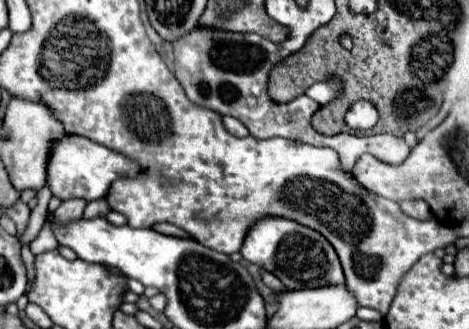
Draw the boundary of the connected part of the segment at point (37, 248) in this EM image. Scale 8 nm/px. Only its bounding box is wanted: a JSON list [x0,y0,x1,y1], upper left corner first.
[29,225,59,255]

